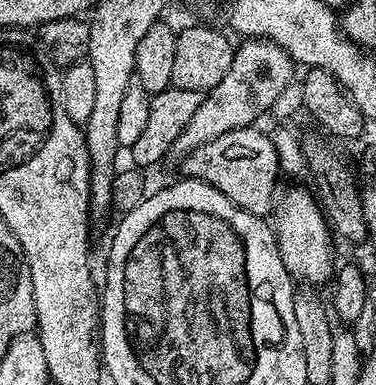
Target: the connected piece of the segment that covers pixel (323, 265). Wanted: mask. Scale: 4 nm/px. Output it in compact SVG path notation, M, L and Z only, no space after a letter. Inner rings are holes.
M300 186L290 187L284 195L282 195L283 193L279 195L278 201L270 214L270 225L276 235L276 243L280 249L282 264L286 264L286 268L293 279L300 281L301 278L304 281L301 283L304 284L324 282L327 278L329 281L334 274L334 265L332 266L332 238L334 239L334 234L330 229L330 223L325 217L324 211L321 209L317 195L311 189L308 190L303 190Z

